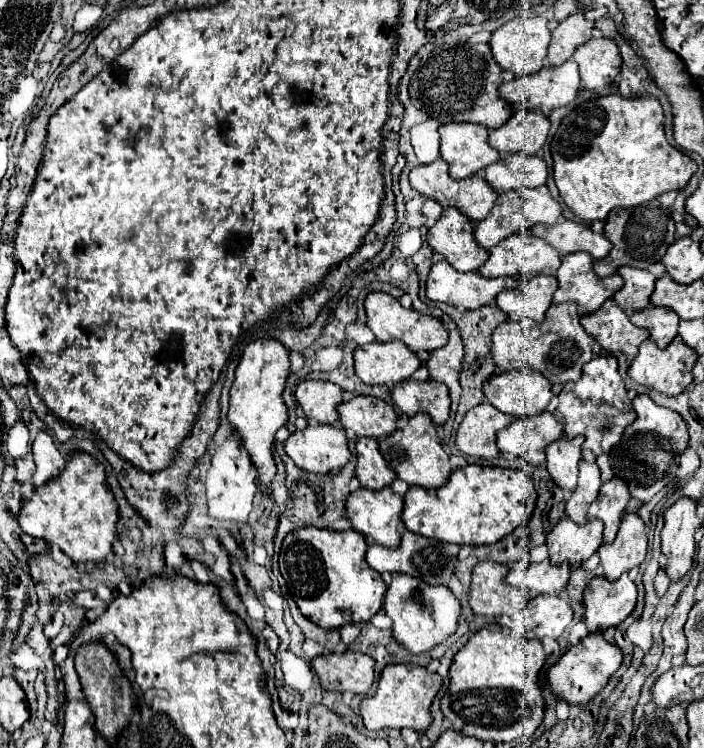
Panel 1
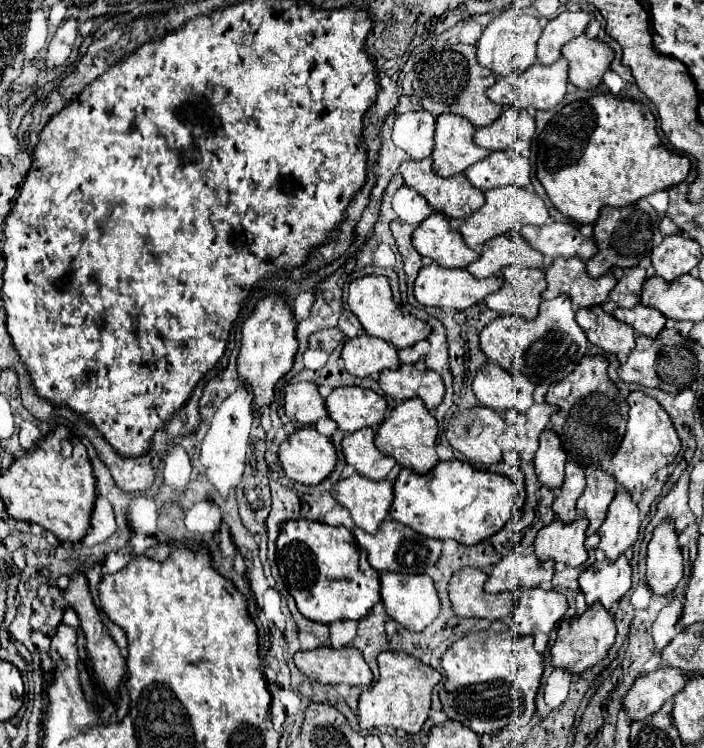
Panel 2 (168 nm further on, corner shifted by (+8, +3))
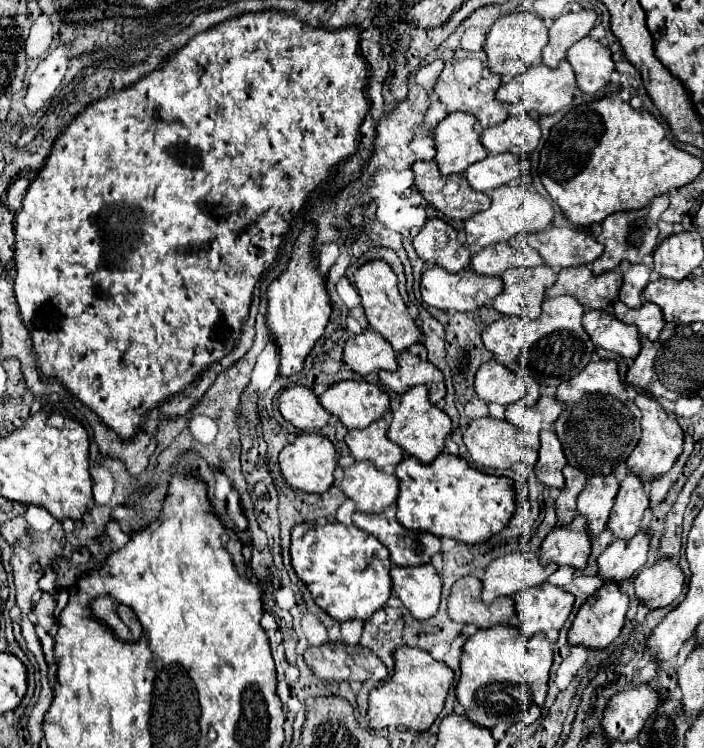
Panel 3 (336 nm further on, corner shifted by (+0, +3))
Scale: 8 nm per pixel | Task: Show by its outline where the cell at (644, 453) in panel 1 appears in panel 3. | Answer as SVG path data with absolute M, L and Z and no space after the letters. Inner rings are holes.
M637 394L635 404L639 406L639 410L643 414L641 416L641 440L637 442L635 450L627 458L627 468L629 468L631 474L639 476L641 482L651 482L659 474L665 474L673 466L677 456L681 454L683 432L681 432L677 420L675 420L675 416L669 416L657 400L653 400L649 396L643 396L643 394Z

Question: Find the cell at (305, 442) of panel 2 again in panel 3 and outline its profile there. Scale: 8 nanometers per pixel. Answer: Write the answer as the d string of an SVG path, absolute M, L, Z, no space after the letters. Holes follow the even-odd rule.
M299 434L293 444L287 444L279 454L279 468L285 478L285 482L291 488L299 488L303 492L319 494L331 488L333 484L333 472L335 472L335 446L329 442L329 438L321 434Z

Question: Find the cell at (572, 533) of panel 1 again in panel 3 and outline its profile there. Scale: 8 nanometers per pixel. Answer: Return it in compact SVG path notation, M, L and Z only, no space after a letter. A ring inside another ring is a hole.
M575 516L571 524L557 526L545 536L539 562L543 566L555 562L557 566L573 566L581 570L587 566L589 554L591 542L587 534L587 520L585 516Z

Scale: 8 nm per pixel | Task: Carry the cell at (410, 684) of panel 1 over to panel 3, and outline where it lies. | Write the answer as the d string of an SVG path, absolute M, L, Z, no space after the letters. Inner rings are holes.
M397 648L393 676L369 692L369 726L373 730L383 730L389 726L405 726L415 732L425 732L437 720L443 710L449 686L453 684L453 670L431 658L429 652L419 648Z

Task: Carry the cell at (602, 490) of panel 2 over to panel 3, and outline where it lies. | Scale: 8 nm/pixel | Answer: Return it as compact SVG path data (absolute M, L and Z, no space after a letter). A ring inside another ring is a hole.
M613 474L593 476L577 500L577 512L587 518L587 528L591 534L601 534L607 526L609 512L613 508L619 482Z

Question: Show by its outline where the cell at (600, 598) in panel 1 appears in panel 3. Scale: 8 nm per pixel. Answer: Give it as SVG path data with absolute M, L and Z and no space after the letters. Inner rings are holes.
M639 530L631 540L613 540L599 556L599 574L603 580L621 582L639 572L647 562L651 536L647 530Z

